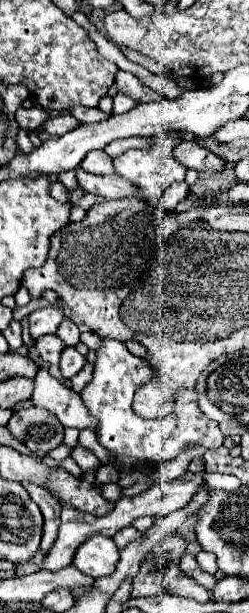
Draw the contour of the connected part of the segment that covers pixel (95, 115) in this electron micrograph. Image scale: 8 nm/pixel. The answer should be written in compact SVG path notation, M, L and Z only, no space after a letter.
M70 108L70 116L74 116L82 124L86 124L86 122L100 122L100 120L106 120L108 118L98 108Z

